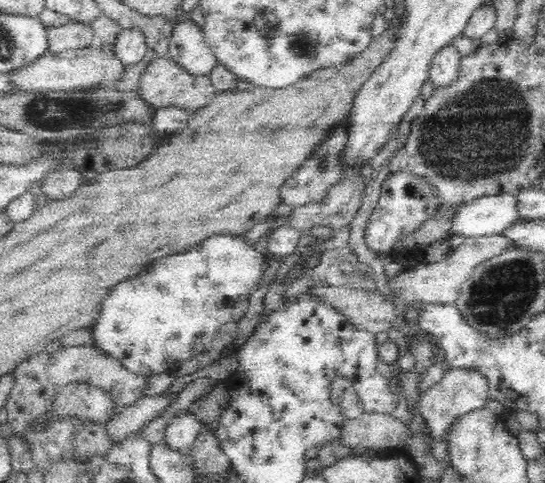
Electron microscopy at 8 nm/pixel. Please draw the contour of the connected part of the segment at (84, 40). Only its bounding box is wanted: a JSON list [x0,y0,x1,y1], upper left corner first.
[48,22,94,53]

